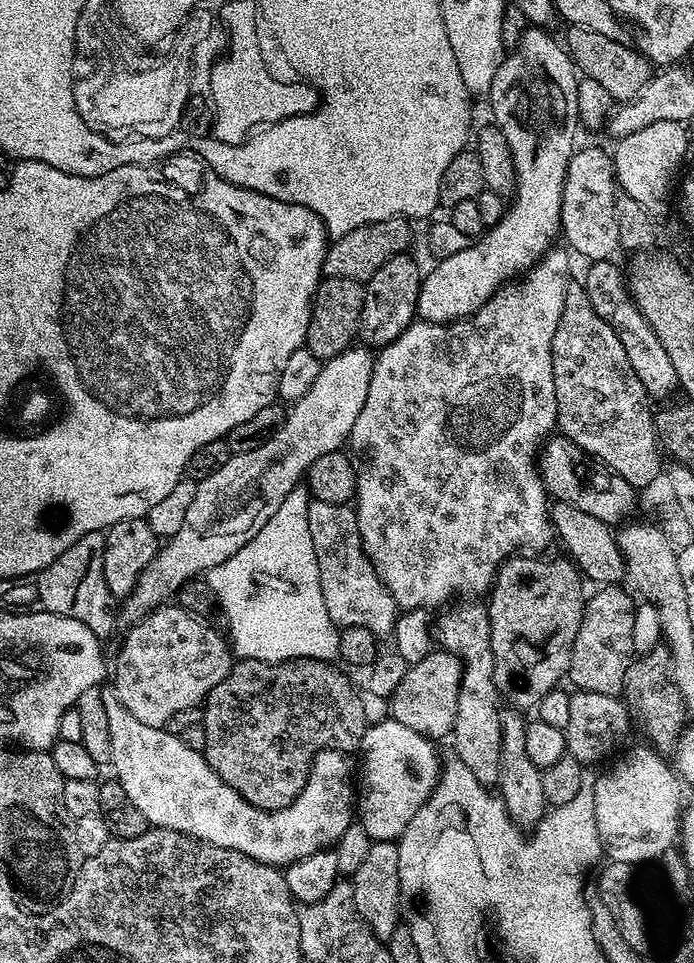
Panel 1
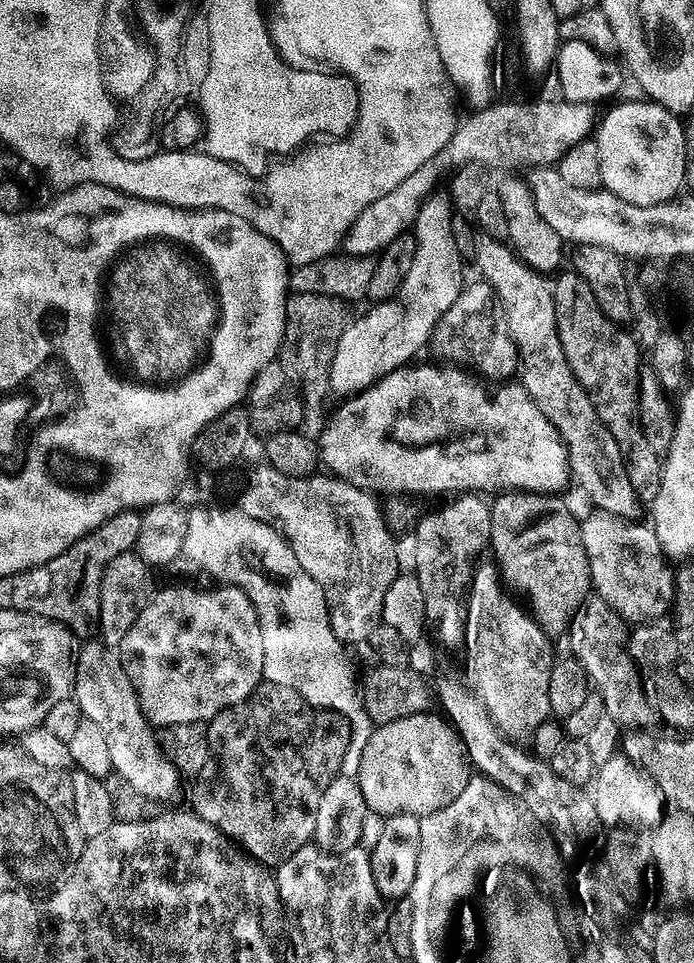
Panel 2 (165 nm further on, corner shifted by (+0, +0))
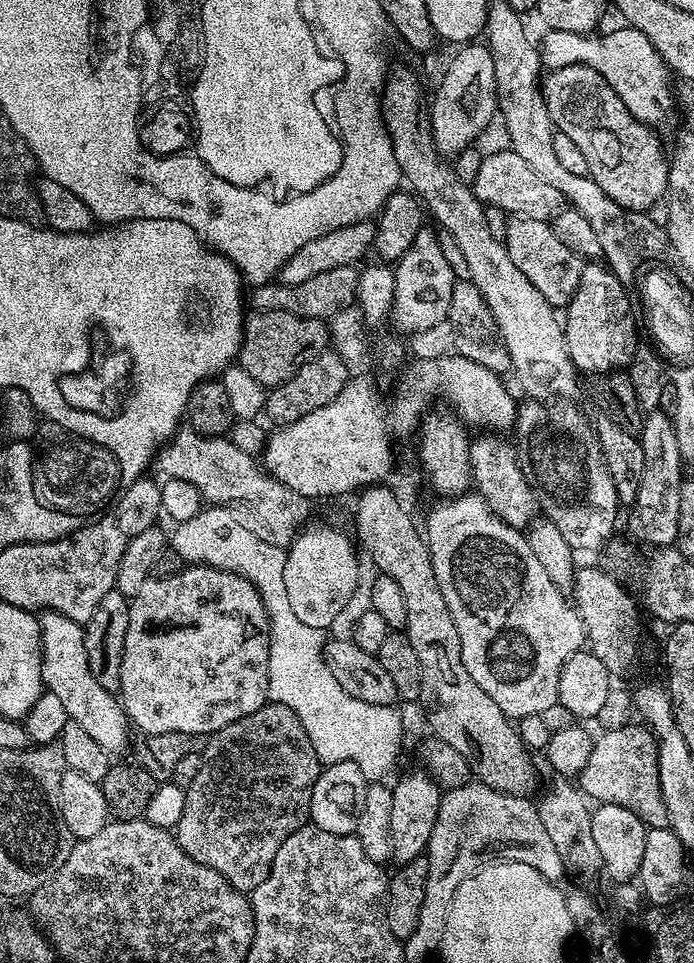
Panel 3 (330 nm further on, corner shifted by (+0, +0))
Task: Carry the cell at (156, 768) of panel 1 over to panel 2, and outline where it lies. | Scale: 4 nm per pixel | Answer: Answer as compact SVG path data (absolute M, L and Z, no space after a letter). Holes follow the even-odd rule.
M88 638L81 644L84 645L81 648L79 645L76 652L76 680L72 683L81 717L95 722L102 729L110 749L112 772L126 778L126 782L130 782L134 790L146 794L146 798L165 802L179 790L182 777L165 750L160 748L153 725L142 714L134 686L130 686L130 678L126 678L117 649L108 647L99 638Z

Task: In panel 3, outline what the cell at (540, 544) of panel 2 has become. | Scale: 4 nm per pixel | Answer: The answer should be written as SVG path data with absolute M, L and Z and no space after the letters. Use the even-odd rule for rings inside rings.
M502 438L492 439L496 440L473 439L468 446L475 491L487 502L492 513L502 518L502 522L506 522L512 528L527 529L528 525L538 516L535 495L519 468L519 460L513 445L500 440Z

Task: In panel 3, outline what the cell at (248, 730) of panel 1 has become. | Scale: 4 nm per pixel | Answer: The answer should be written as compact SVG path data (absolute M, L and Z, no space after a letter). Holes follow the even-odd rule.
M271 702L262 705L258 710L254 710L254 714L246 714L246 718L238 718L238 722L230 722L230 726L222 726L222 730L213 732L207 737L206 743L208 743L208 749L203 749L203 760L198 776L184 793L182 818L176 824L174 835L176 841L182 846L182 850L186 850L186 854L190 854L190 858L194 858L194 862L202 862L206 866L218 870L218 874L222 874L222 878L226 878L226 882L230 882L230 886L234 886L238 891L245 894L251 894L270 874L274 854L278 854L278 846L282 846L282 842L286 842L286 838L290 838L290 834L294 834L298 829L309 823L312 814L310 798L314 790L314 782L318 782L320 777L322 765L314 750L312 740L306 734L302 722L294 714L294 710Z

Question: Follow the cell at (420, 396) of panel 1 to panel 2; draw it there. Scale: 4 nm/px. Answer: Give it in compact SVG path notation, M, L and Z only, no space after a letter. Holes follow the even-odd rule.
M479 283L461 291L460 297L436 321L430 340L433 345L436 343L438 351L445 352L452 359L449 361L465 360L473 364L486 379L504 382L517 375L518 349L507 327L498 322L498 301L491 284Z

